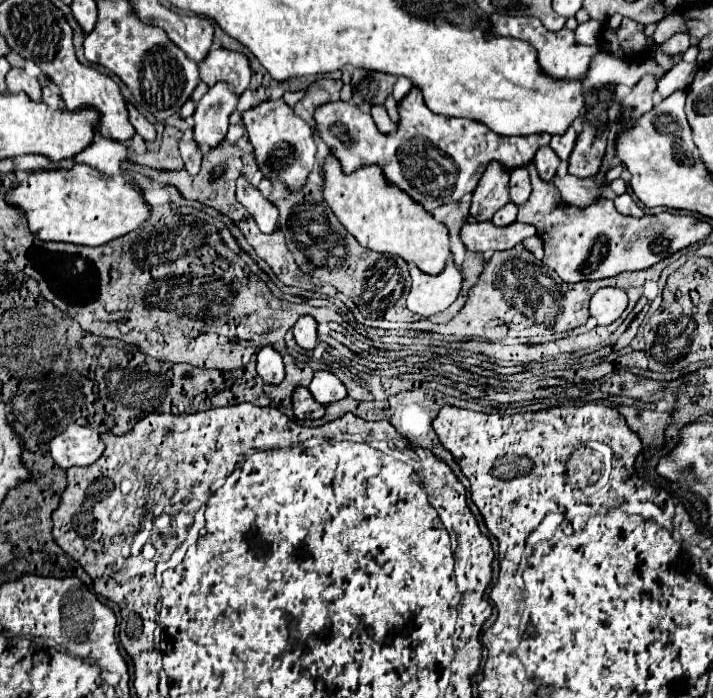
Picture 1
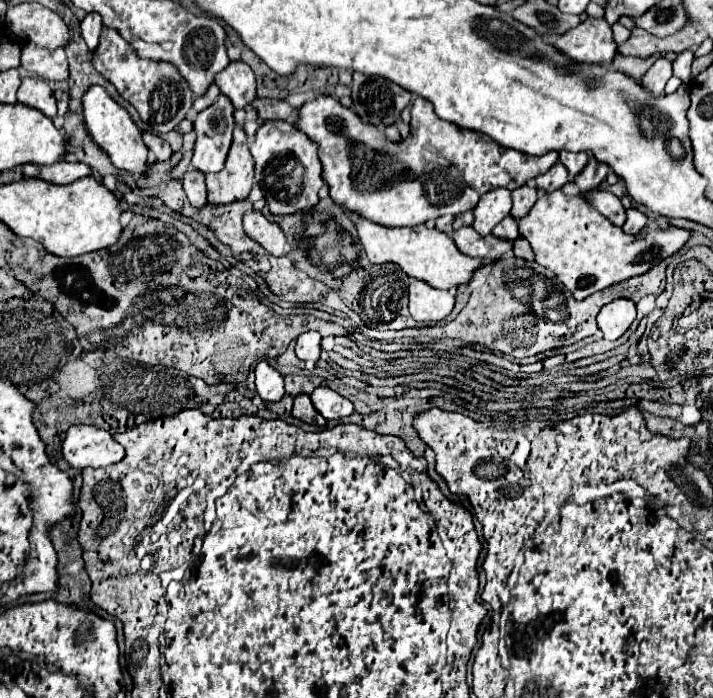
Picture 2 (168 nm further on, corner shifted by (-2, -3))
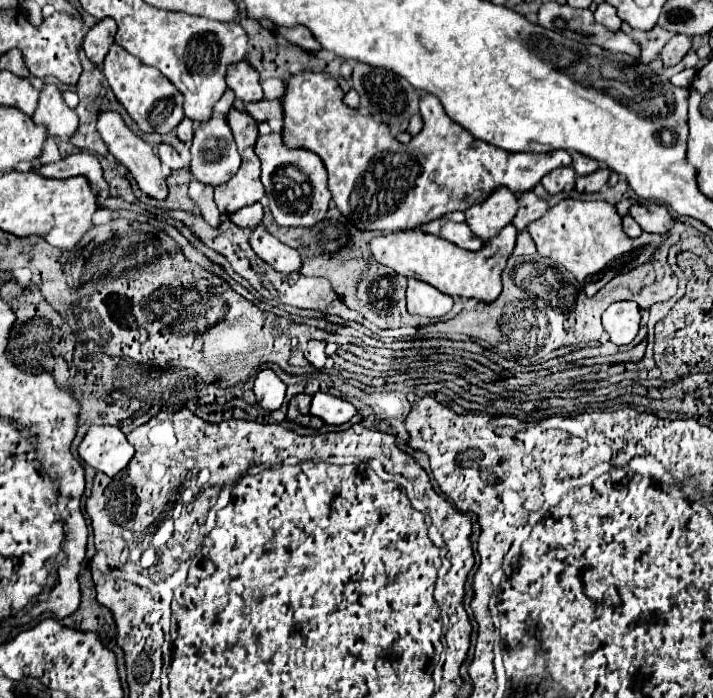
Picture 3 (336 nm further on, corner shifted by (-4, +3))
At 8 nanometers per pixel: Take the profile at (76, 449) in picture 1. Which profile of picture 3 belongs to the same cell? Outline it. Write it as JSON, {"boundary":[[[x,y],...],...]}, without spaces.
{"boundary":[[[90,425],[78,445],[80,459],[106,475],[116,475],[120,469],[124,469],[124,465],[128,465],[128,461],[132,459],[132,453],[134,453],[134,447],[126,441],[126,435],[112,425]]]}

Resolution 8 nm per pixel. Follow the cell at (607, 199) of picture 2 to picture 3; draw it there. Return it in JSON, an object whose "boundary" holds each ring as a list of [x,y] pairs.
{"boundary":[[[636,203],[630,207],[628,215],[634,217],[638,225],[648,233],[664,233],[672,223],[672,215],[668,213],[668,209],[658,203]]]}

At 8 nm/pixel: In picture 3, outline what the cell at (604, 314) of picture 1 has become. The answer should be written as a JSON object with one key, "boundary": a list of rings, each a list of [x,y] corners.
{"boundary":[[[616,301],[612,303],[604,315],[602,325],[610,335],[610,341],[616,345],[628,345],[640,327],[640,307],[632,301]]]}

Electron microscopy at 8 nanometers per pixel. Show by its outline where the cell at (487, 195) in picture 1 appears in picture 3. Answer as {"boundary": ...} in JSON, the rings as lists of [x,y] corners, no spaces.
{"boundary":[[[498,187],[494,189],[486,201],[472,205],[472,209],[466,209],[466,223],[474,231],[476,237],[482,241],[490,241],[504,225],[512,221],[518,209],[518,197],[504,189]]]}

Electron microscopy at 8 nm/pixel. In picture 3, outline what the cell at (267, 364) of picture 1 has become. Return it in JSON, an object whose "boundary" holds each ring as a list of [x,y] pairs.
{"boundary":[[[262,369],[254,381],[254,393],[256,393],[256,401],[264,409],[272,411],[284,403],[286,385],[278,379],[278,375],[272,369]]]}

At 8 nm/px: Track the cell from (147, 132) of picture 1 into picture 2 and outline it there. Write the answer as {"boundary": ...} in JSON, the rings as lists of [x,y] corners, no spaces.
{"boundary":[[[144,133],[144,143],[146,147],[152,151],[154,159],[156,161],[168,161],[172,157],[172,149],[166,141],[162,141],[158,135],[150,135],[150,133]]]}

